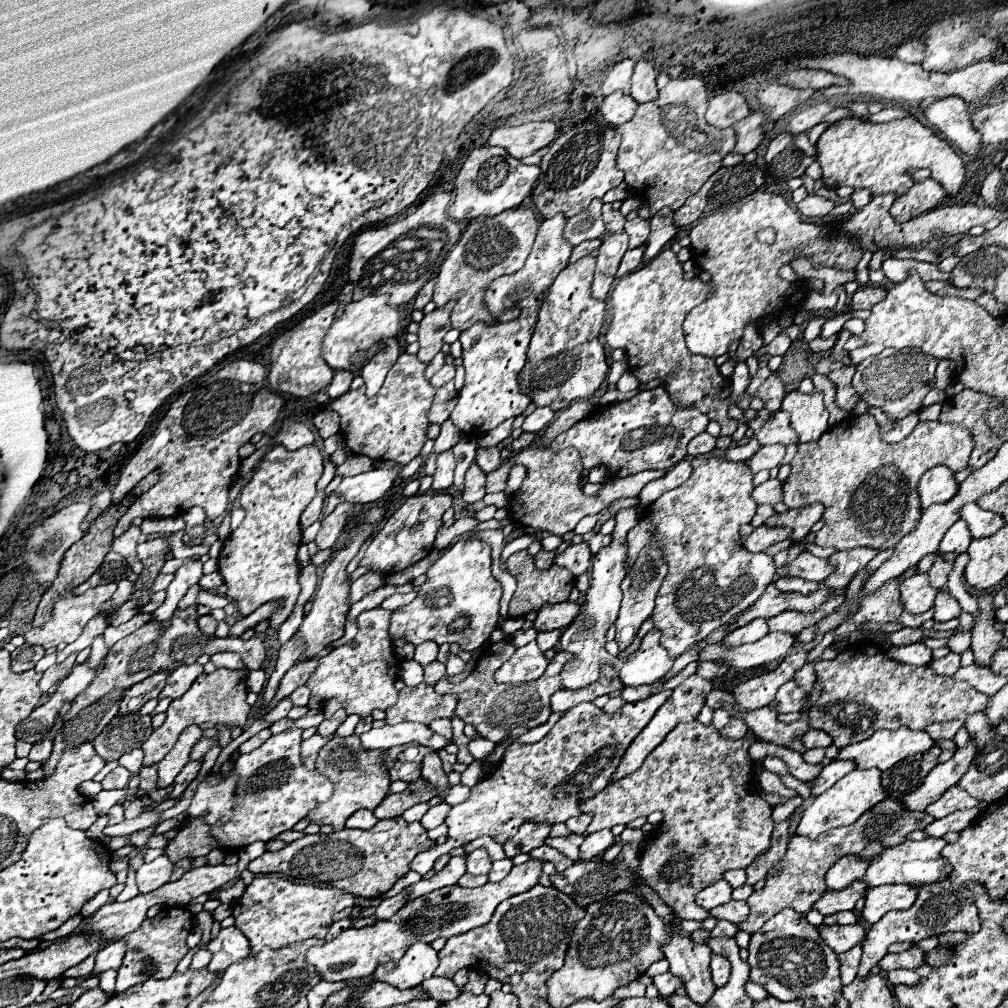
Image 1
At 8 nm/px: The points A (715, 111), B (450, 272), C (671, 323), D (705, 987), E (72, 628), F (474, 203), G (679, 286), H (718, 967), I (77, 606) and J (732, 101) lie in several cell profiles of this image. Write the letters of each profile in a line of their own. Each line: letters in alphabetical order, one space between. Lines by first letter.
A J
B
C G
D
E I
F
H

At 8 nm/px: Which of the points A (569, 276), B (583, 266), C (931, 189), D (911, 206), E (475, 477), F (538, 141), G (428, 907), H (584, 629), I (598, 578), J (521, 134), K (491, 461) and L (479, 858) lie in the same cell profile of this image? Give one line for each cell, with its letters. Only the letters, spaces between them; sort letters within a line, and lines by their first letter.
A B
C D
E
F J
G
H I
K
L

